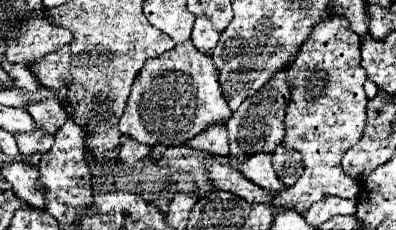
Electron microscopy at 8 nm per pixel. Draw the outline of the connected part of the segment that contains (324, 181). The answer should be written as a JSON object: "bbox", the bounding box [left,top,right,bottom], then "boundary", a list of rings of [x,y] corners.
{"bbox":[276,16,368,212],"boundary":[[[330,16],[322,20],[318,26],[314,26],[306,44],[302,46],[294,62],[286,68],[286,82],[290,86],[290,102],[286,106],[286,118],[284,118],[286,136],[282,140],[282,146],[298,150],[302,154],[304,174],[298,178],[294,186],[278,192],[278,202],[282,202],[282,206],[276,206],[276,208],[294,208],[298,212],[306,212],[314,202],[326,196],[354,200],[360,192],[360,184],[344,174],[340,160],[344,152],[352,148],[362,136],[368,98],[362,88],[366,82],[366,72],[360,68],[360,38],[358,34],[350,32],[350,24],[346,22],[346,18]]]}

